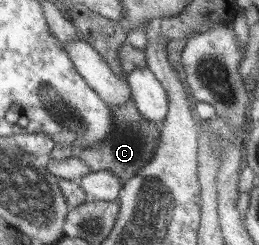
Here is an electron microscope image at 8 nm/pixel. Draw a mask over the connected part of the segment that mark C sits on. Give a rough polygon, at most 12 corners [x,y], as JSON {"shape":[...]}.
{"shape":[[132,97],[109,104],[115,126],[76,157],[124,184],[151,161],[158,122]]}

